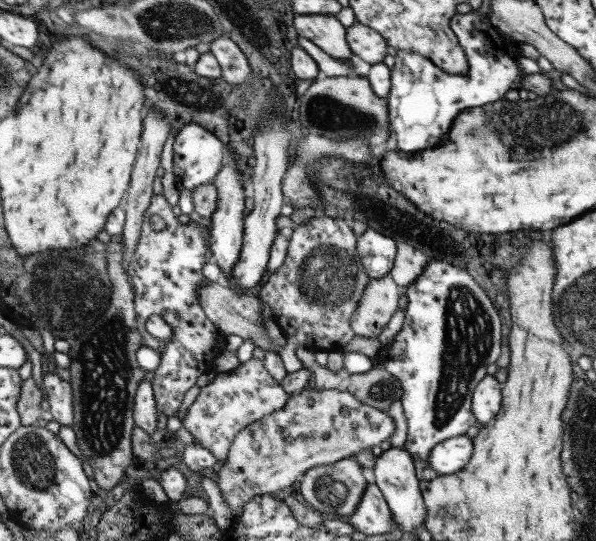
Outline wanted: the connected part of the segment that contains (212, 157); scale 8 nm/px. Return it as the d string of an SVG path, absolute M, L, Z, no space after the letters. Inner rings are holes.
M186 123L177 131L172 143L172 171L175 178L175 188L193 192L201 183L212 183L219 169L219 161L223 157L222 141L214 133L203 126Z

